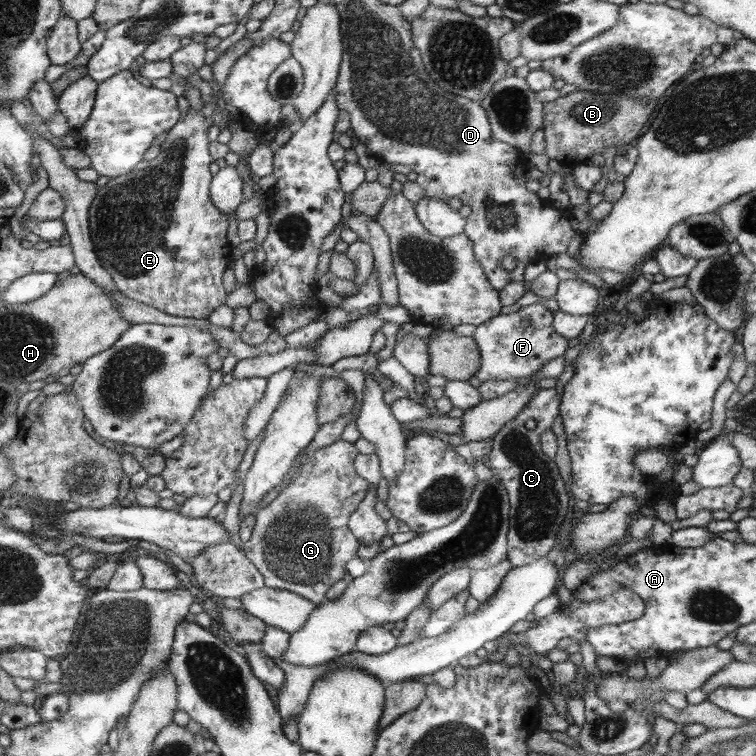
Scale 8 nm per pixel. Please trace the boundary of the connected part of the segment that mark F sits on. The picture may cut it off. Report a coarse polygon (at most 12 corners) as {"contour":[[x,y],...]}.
{"contour":[[535,303],[499,314],[471,337],[482,383],[528,378],[568,340]]}

